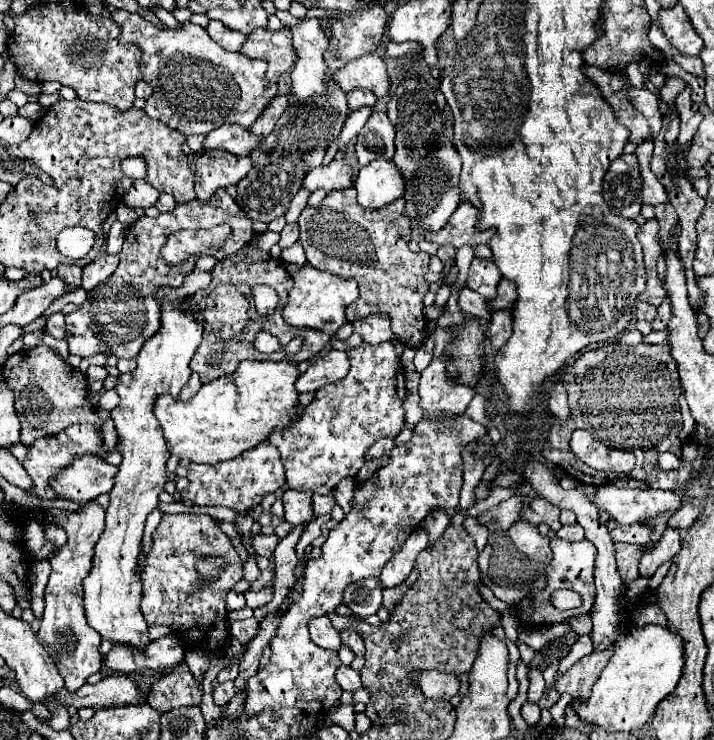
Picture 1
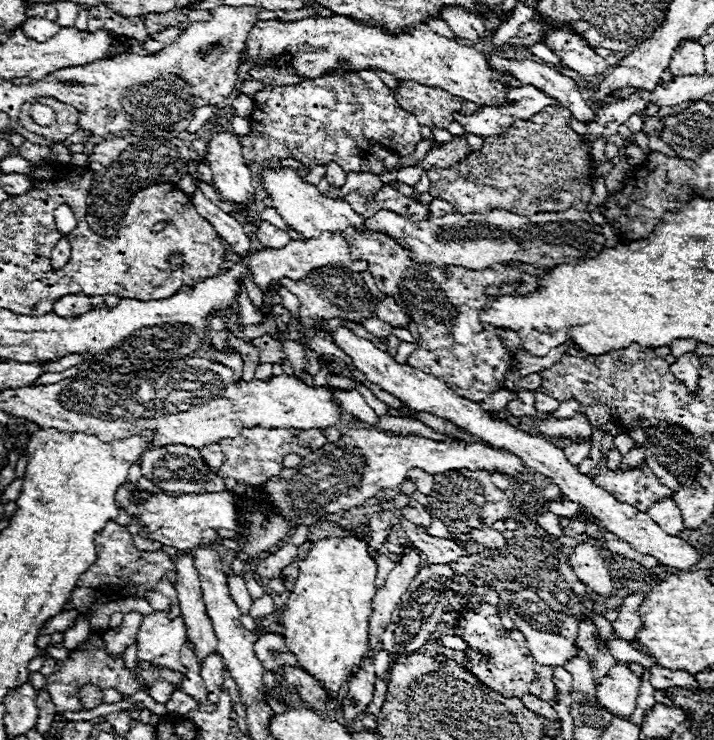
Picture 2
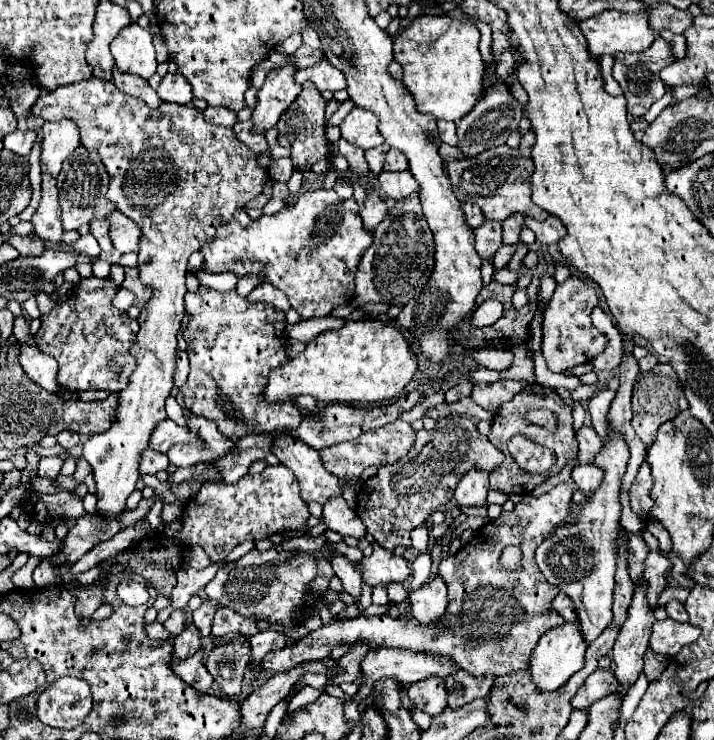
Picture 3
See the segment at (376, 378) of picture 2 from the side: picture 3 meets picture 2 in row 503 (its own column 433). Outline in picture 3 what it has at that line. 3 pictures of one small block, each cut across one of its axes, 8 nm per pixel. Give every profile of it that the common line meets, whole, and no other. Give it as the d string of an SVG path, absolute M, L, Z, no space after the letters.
M436 574L430 582L412 588L408 592L408 600L410 600L410 608L412 608L412 616L420 622L420 624L434 624L446 610L448 598L446 598L446 584L440 578L440 574Z

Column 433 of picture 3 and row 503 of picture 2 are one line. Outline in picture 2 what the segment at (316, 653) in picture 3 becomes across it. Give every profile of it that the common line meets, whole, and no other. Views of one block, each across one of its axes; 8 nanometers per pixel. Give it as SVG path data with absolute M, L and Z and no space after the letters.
M642 462L638 468L630 468L626 472L622 470L606 470L602 468L600 474L594 478L596 486L606 488L616 500L628 502L636 506L638 510L648 510L652 502L658 502L660 498L668 498L672 492L668 486L664 486L648 468L646 462Z

